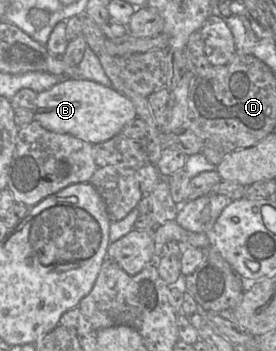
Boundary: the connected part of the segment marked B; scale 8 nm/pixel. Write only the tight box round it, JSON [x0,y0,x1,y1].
[35,77,137,145]

